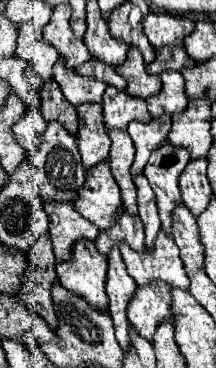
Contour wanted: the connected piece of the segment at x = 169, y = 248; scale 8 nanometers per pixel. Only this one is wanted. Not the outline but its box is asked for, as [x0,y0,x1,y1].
[120,230,190,290]

